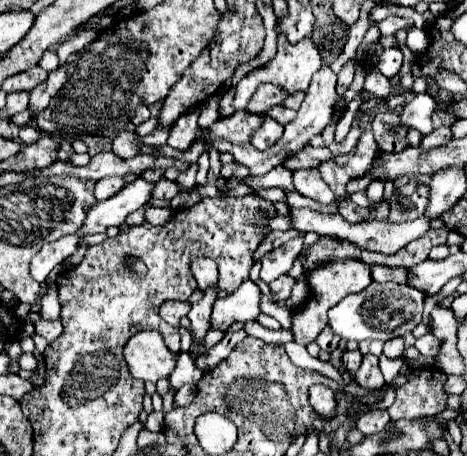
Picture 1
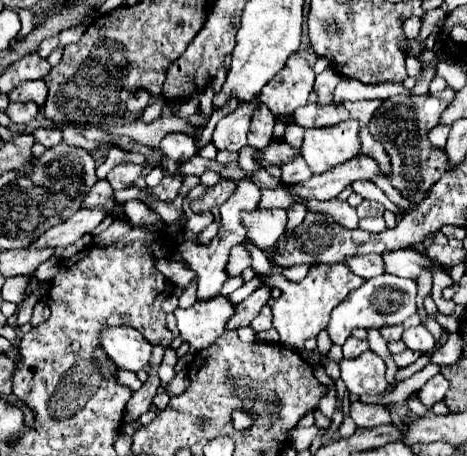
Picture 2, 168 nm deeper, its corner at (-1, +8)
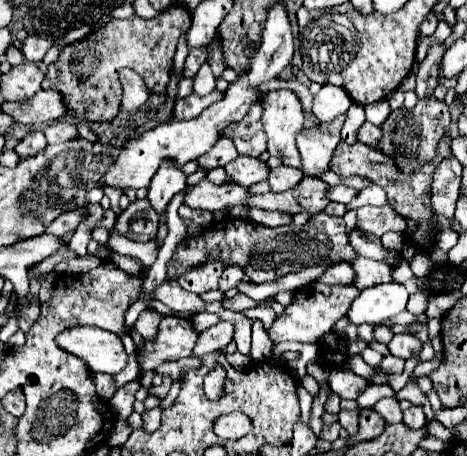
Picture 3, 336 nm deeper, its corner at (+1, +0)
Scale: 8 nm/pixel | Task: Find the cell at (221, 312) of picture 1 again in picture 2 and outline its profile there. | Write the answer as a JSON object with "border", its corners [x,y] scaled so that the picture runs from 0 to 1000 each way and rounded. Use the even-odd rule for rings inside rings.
{"border":[[[463,649],[445,662],[420,662],[398,680],[373,680],[385,741],[390,750],[403,750],[411,776],[458,754],[497,689],[501,671],[480,649]]]}

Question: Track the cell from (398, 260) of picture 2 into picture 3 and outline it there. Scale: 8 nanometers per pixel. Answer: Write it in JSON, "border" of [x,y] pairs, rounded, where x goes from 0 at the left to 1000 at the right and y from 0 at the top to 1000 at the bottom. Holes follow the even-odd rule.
{"border":[[[767,561],[754,575],[758,592],[762,592],[762,618],[758,627],[767,627],[771,636],[788,632],[788,627],[805,627],[818,618],[839,618],[839,596],[848,583],[831,579],[827,570],[788,570]]]}

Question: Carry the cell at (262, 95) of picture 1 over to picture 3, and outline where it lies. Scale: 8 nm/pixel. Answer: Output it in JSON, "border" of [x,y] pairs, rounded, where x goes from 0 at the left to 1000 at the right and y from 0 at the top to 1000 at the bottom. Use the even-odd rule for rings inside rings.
{"border":[[[475,298],[445,338],[437,338],[437,342],[424,346],[424,360],[433,368],[450,373],[450,368],[463,368],[463,364],[484,364],[488,355],[505,351],[510,342],[514,338],[505,333],[505,320],[497,316],[497,307],[488,307],[488,298]]]}

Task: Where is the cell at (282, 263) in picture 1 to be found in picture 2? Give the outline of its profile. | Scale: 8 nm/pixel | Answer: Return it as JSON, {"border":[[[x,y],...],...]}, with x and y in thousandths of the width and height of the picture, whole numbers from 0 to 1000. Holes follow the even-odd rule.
{"border":[[[630,447],[630,456],[617,461],[617,504],[630,504],[638,491],[647,491],[660,456],[651,447]]]}

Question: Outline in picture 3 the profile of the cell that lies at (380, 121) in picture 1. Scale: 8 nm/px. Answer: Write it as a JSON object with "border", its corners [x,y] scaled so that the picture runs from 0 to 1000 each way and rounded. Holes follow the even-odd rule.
{"border":[[[929,96],[912,127],[899,136],[895,162],[891,162],[891,202],[899,211],[899,224],[874,241],[874,237],[852,237],[844,246],[835,246],[835,254],[822,263],[822,272],[814,276],[818,285],[818,307],[801,320],[814,333],[822,333],[827,342],[835,342],[848,364],[857,368],[857,377],[865,377],[869,386],[882,382],[882,368],[899,364],[899,360],[916,360],[938,342],[938,311],[951,298],[951,289],[964,276],[964,232],[955,224],[942,224],[925,211],[934,184],[938,184],[938,154],[934,140],[942,136],[951,118],[951,101],[946,96]]]}

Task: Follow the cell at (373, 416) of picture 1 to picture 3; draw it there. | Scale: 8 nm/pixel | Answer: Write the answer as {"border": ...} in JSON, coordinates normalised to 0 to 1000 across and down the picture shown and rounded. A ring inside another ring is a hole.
{"border":[[[728,899],[728,904],[724,904],[724,917],[728,917],[732,939],[741,939],[741,947],[745,947],[749,956],[762,956],[771,908],[767,908],[762,899]]]}

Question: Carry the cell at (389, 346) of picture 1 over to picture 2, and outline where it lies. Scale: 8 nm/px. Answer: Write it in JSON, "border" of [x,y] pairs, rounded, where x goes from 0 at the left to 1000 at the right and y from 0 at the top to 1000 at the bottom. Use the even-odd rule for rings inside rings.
{"border":[[[852,711],[852,715],[827,715],[827,719],[814,719],[814,732],[818,732],[831,750],[852,750],[857,737],[861,737],[861,724],[865,724],[861,711]]]}

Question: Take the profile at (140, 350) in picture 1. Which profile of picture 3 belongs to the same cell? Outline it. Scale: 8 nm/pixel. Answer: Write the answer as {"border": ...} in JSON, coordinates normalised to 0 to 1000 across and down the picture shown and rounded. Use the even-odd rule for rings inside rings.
{"border":[[[163,715],[133,728],[120,750],[128,763],[176,785],[188,798],[193,816],[253,820],[274,798],[274,776],[257,737],[231,724]]]}

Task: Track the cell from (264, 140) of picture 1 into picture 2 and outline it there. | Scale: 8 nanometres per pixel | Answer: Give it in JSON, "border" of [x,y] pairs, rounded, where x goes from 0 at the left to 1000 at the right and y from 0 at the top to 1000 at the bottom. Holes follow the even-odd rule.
{"border":[[[561,232],[548,237],[535,268],[531,316],[548,329],[570,325],[570,316],[578,316],[582,307],[582,281],[587,281],[587,254],[578,254],[578,246],[570,246],[570,237]]]}

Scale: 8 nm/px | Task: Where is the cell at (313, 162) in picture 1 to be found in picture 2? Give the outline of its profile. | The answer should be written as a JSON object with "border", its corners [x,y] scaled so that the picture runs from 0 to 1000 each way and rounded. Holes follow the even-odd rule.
{"border":[[[600,311],[600,316],[574,316],[565,329],[548,333],[548,338],[544,338],[544,351],[548,351],[561,368],[570,368],[570,364],[578,364],[578,360],[604,364],[604,360],[612,360],[612,351],[625,351],[625,346],[638,342],[638,338],[642,338],[638,329],[630,329],[630,325],[617,320],[612,311]]]}

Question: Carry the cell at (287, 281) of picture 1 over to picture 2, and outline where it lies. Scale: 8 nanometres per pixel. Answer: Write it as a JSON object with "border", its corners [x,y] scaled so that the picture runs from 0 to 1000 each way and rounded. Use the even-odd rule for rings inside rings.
{"border":[[[570,627],[552,632],[548,640],[540,640],[522,662],[514,662],[514,667],[505,671],[505,684],[501,684],[501,693],[484,706],[484,719],[510,724],[510,719],[518,719],[518,715],[531,715],[531,711],[552,693],[557,675],[574,662],[574,654],[578,654],[578,632],[570,632]]]}

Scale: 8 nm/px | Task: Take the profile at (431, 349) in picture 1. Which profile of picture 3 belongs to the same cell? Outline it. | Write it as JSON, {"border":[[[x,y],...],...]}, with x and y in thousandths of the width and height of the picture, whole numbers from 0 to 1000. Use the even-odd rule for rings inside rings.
{"border":[[[848,732],[848,737],[839,741],[839,750],[831,754],[831,763],[835,763],[835,772],[839,772],[844,781],[874,789],[874,785],[882,785],[891,772],[904,768],[904,746],[895,746],[895,741],[882,737],[882,732]]]}

